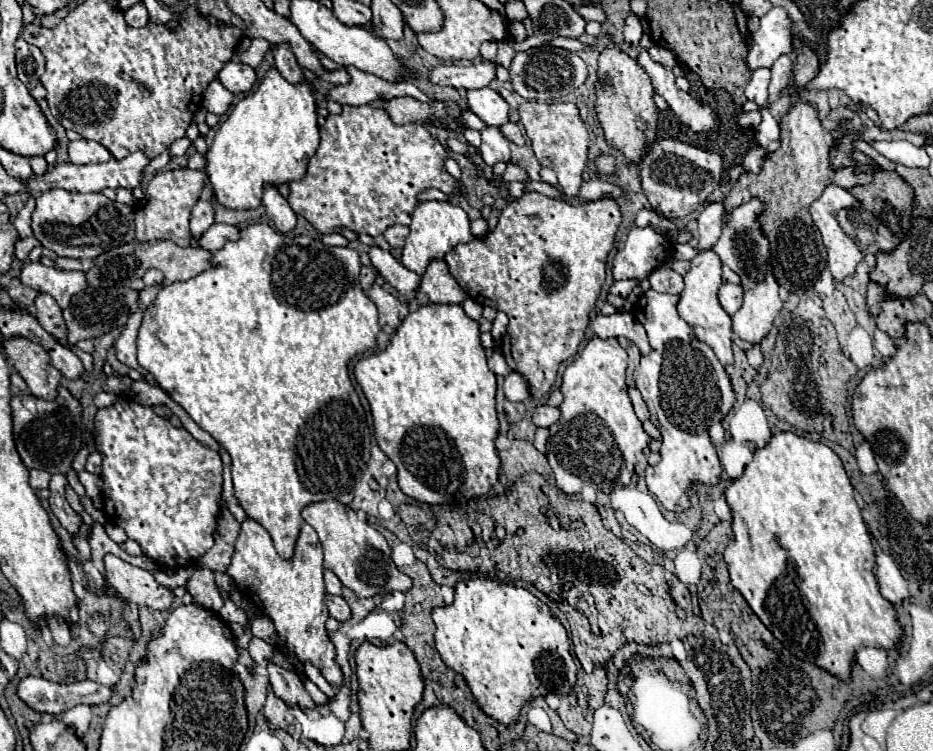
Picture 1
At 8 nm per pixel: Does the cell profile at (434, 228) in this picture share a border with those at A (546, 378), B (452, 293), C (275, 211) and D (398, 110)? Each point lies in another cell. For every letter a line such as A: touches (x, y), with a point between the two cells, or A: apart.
A: touches (458, 244)
B: touches (429, 262)
C: apart
D: apart

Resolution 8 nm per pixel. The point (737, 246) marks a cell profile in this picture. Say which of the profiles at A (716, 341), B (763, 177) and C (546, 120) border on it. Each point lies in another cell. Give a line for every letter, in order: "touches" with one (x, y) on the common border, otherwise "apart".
A: touches (717, 255)
B: touches (763, 233)
C: apart

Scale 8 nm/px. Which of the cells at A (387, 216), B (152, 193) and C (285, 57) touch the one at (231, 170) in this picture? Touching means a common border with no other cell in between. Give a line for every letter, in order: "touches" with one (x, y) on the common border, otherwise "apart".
A: touches (308, 159)
B: touches (206, 175)
C: touches (285, 77)

